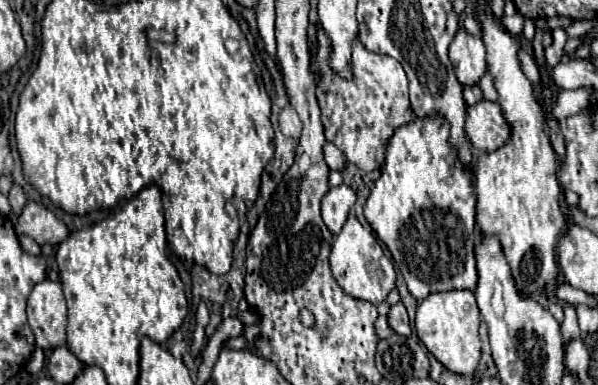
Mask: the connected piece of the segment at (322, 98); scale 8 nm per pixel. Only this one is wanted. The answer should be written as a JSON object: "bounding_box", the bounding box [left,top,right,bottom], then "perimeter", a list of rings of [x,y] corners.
{"bounding_box":[309,23,415,173],"perimeter":[[[317,23],[317,47],[309,51],[311,55],[311,73],[315,81],[315,95],[321,107],[321,121],[325,125],[325,139],[337,145],[349,163],[357,165],[361,171],[369,173],[381,169],[385,161],[385,147],[389,137],[399,125],[407,125],[415,113],[409,105],[407,95],[407,77],[401,63],[393,57],[385,57],[381,53],[367,51],[357,37],[353,39],[353,57],[349,67],[353,69],[353,77],[337,77],[333,69],[329,69],[329,37]]]}

